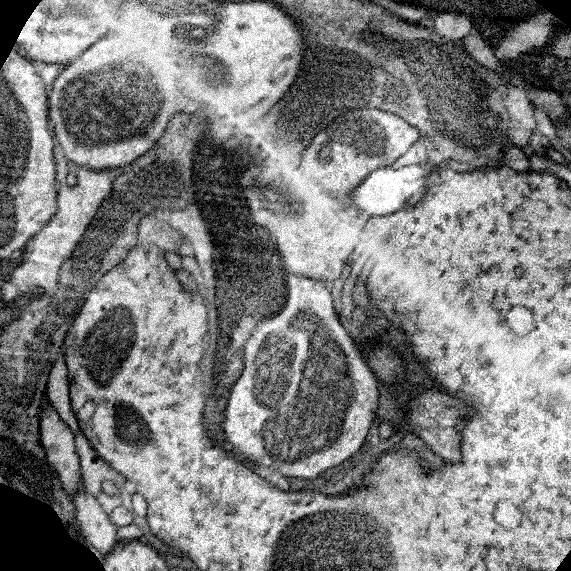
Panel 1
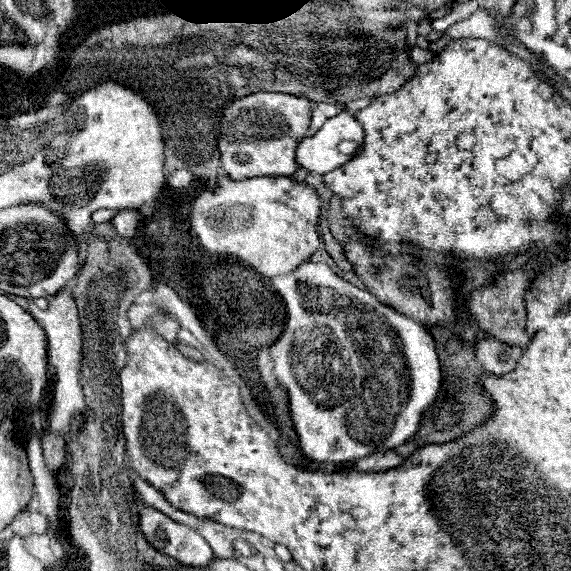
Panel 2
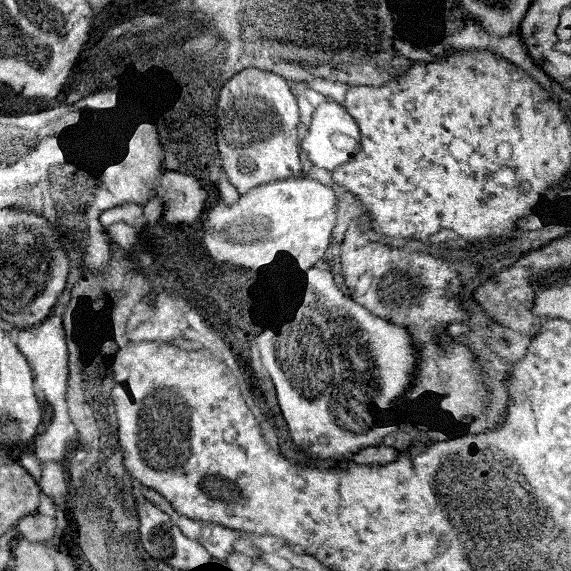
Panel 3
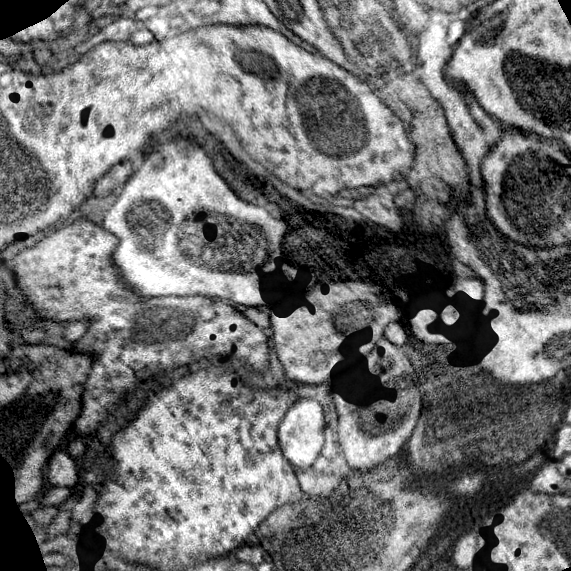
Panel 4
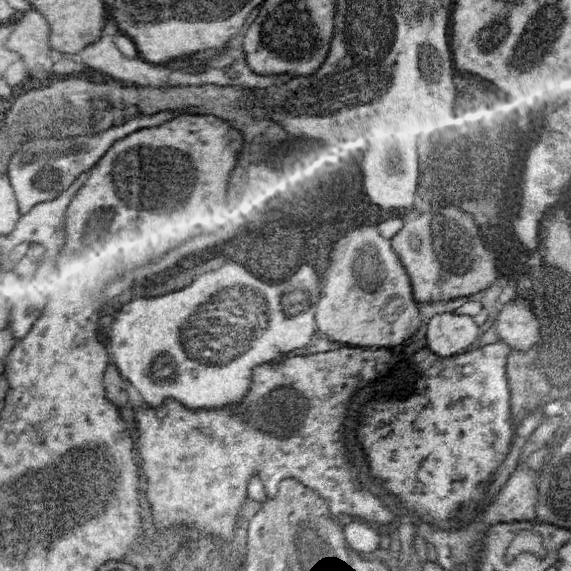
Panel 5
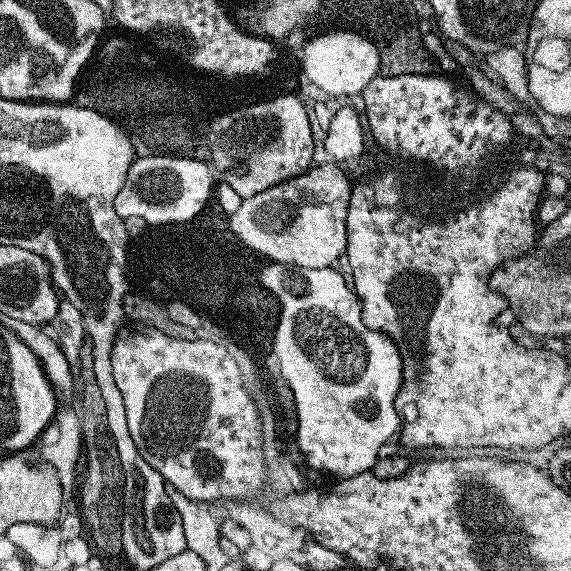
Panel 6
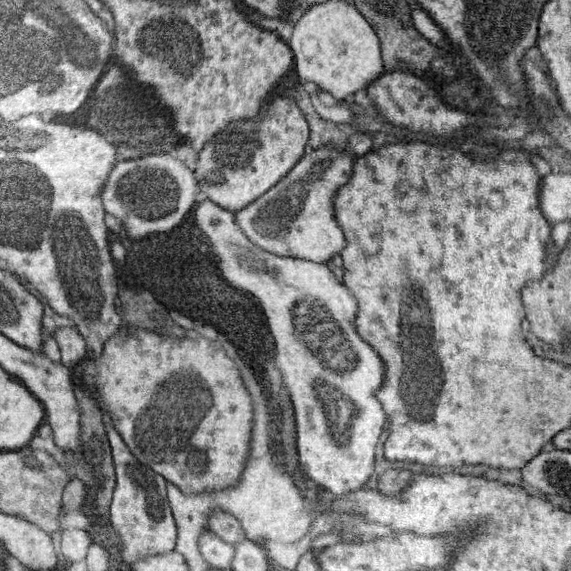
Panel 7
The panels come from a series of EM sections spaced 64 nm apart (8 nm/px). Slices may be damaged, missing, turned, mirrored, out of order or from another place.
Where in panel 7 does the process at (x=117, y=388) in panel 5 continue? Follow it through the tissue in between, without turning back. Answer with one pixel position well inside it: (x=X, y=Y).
(x=393, y=480)

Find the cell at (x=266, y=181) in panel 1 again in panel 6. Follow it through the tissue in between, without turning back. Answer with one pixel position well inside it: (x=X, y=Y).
(x=303, y=223)

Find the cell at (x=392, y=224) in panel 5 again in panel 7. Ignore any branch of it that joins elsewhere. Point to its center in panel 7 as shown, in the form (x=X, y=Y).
(x=333, y=374)

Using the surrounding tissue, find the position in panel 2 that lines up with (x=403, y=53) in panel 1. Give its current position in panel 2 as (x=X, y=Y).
(x=235, y=39)

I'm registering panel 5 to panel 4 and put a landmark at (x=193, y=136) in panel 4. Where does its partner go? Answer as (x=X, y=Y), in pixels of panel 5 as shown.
(x=125, y=304)

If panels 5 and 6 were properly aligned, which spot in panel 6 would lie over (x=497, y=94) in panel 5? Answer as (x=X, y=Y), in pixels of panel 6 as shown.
(x=93, y=54)

